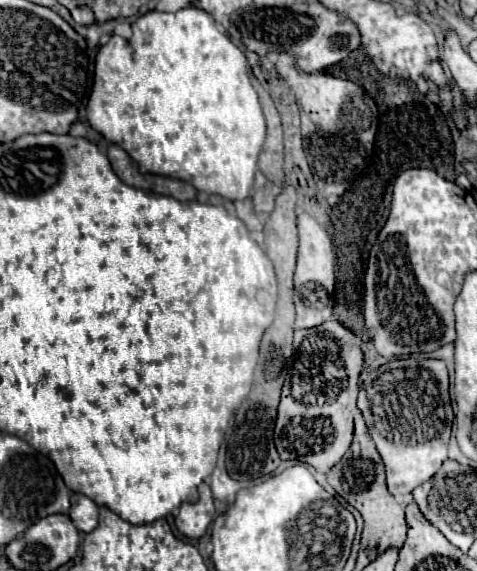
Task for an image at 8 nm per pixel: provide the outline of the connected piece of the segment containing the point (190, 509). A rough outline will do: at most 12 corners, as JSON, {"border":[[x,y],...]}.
{"border":[[199,485],[199,501],[183,503],[175,525],[201,539],[215,515],[211,489]]}

